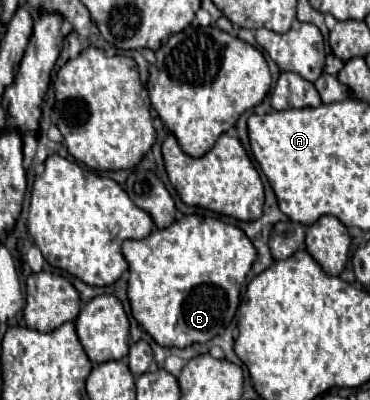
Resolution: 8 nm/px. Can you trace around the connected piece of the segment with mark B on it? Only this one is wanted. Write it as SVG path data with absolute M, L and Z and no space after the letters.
M186 215L166 229L152 231L144 239L126 239L122 253L130 265L128 299L132 315L162 347L190 347L192 343L204 343L222 335L236 313L240 289L258 257L252 241L240 227L208 215Z

